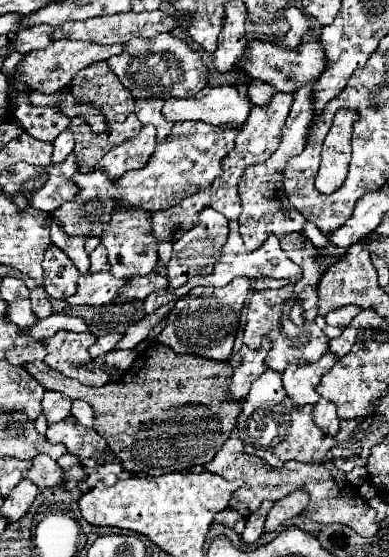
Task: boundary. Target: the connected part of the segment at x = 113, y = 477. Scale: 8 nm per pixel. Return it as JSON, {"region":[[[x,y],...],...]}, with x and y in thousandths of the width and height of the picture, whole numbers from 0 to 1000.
{"region":[[[288,828],[283,835],[267,835],[267,838],[252,838],[252,853],[247,856],[226,856],[226,864],[247,867],[247,864],[262,864],[272,871],[288,871],[298,864],[308,864],[308,853],[314,853],[314,831],[308,828]]]}

